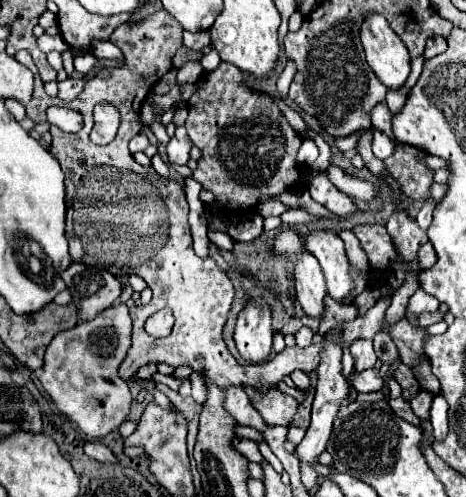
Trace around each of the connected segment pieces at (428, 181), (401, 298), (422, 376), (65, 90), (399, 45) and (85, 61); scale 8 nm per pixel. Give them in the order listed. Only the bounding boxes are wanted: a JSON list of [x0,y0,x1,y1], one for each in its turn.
[[384,145,432,201],[386,271,418,325],[413,358,440,395],[58,77,84,101],[360,13,410,89],[74,55,94,75]]

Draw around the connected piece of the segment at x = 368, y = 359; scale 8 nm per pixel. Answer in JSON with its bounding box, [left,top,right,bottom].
[350,339,378,373]

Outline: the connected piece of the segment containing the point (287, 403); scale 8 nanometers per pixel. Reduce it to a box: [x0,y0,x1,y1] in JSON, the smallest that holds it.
[244,385,298,427]

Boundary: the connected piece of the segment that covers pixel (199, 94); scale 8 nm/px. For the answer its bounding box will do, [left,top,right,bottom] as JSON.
[186,63,306,215]

